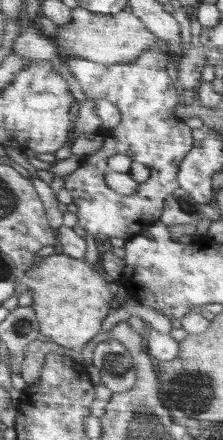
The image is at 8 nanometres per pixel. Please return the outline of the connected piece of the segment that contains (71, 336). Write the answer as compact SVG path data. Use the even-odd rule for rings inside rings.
M64 252L44 257L38 265L20 274L17 293L20 296L28 291L33 294L33 305L43 335L68 348L80 350L92 338L100 336L104 320L114 313L114 292L110 288L110 278L85 259Z

